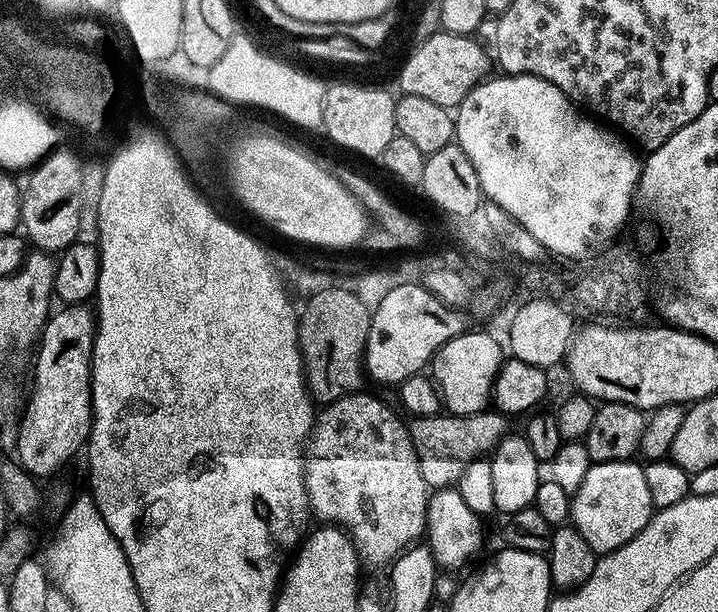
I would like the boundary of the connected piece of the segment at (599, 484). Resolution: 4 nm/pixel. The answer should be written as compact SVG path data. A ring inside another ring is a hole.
M611 460L604 463L591 463L582 484L572 496L571 523L588 542L595 553L613 552L630 538L637 536L652 519L654 505L650 498L650 488L646 483L643 465L636 460Z

